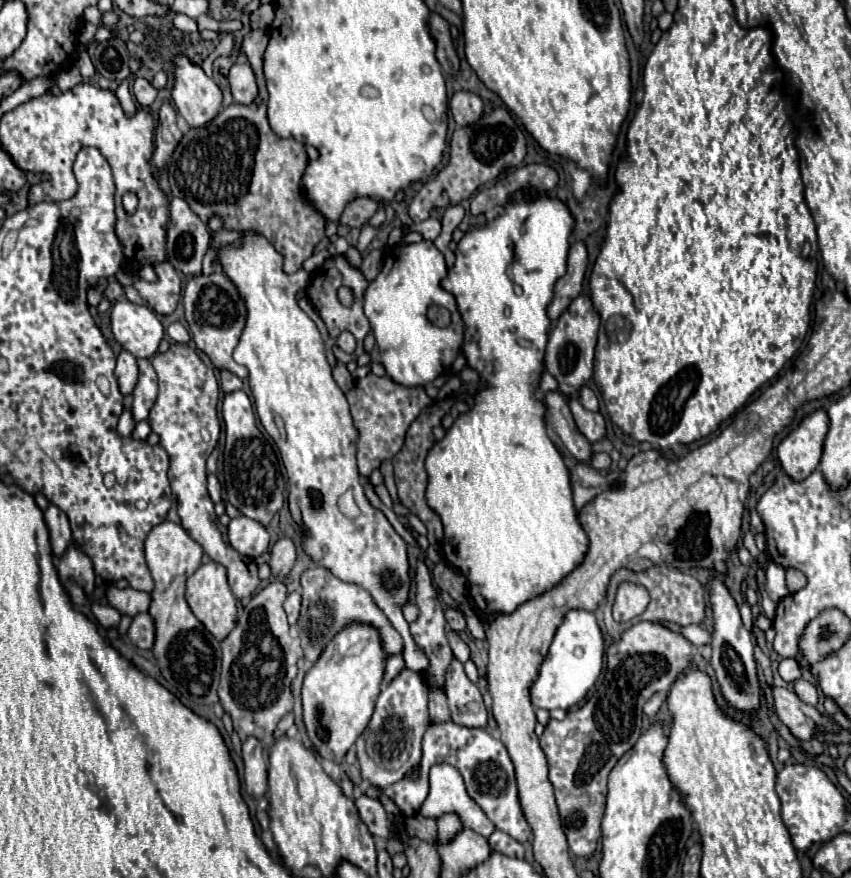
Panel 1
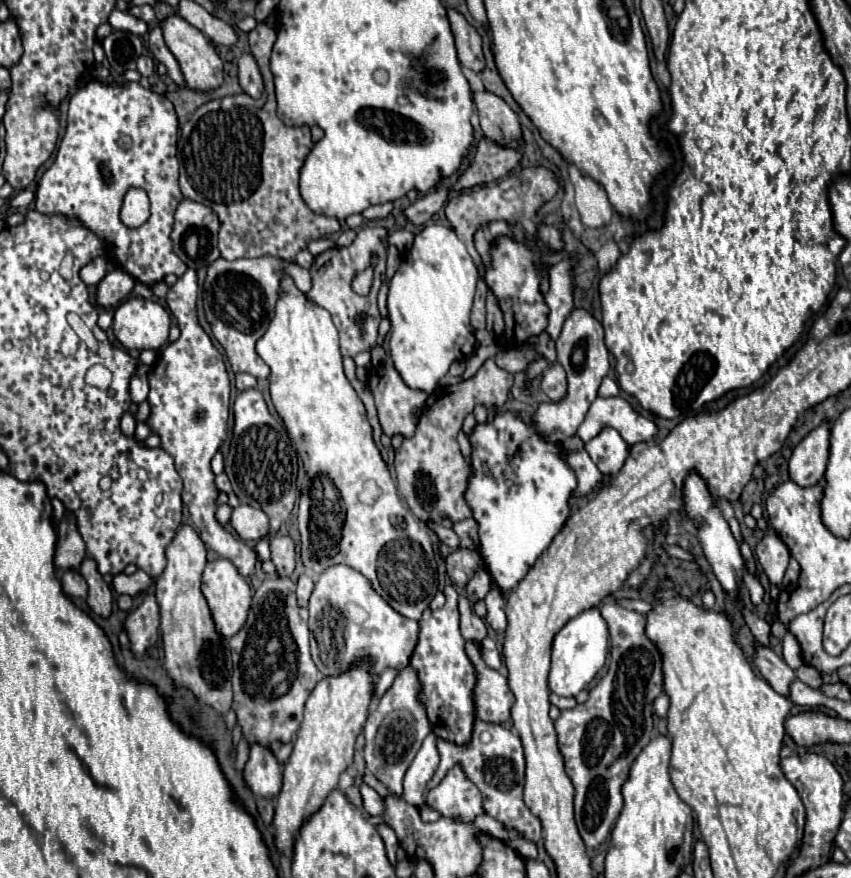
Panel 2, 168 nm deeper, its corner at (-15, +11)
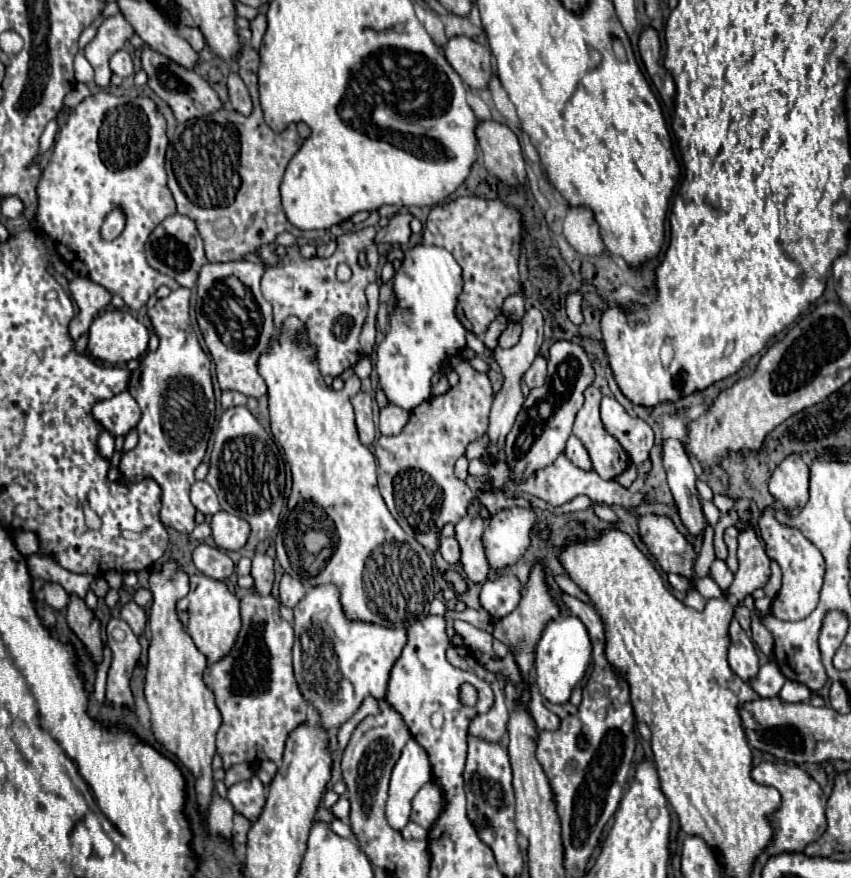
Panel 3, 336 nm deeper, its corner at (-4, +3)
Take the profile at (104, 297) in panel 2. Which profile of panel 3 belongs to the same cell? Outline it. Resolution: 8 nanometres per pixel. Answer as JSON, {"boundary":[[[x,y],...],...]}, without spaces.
{"boundary":[[[74,278],[70,282],[70,292],[80,308],[80,316],[76,316],[70,324],[70,336],[78,340],[84,332],[88,332],[96,314],[110,304],[112,296],[90,278]]]}

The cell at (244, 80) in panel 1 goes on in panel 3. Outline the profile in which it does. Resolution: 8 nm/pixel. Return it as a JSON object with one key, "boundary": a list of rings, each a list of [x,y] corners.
{"boundary":[[[230,72],[228,76],[228,94],[230,94],[230,104],[244,116],[248,116],[252,112],[252,100],[248,94],[246,84],[242,82],[242,78],[238,76],[238,72]]]}

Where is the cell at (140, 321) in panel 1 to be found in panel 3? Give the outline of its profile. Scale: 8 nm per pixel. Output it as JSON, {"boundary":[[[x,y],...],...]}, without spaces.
{"boundary":[[[110,310],[110,312],[104,312],[98,318],[94,318],[94,322],[88,330],[88,336],[90,336],[88,350],[94,358],[100,358],[110,364],[126,364],[126,362],[130,362],[134,358],[142,358],[146,354],[150,330],[128,310]]]}

